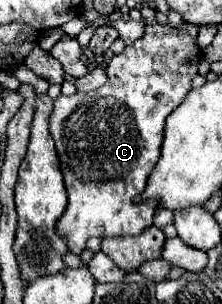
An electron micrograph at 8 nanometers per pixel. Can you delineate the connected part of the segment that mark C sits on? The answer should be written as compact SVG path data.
M159 22L155 24L149 24L145 26L145 32L141 36L141 40L133 42L131 46L125 48L123 54L117 54L111 58L109 66L107 66L107 82L95 90L95 92L75 92L73 96L59 96L55 100L55 110L51 114L51 134L53 134L53 140L55 140L55 146L57 146L57 154L59 154L59 160L61 160L61 172L63 172L63 178L65 178L65 188L67 188L67 194L69 194L69 204L67 204L67 210L63 212L63 216L57 220L57 232L59 236L65 238L65 244L69 248L69 252L73 254L81 254L85 250L85 244L91 236L97 236L97 238L103 238L103 236L127 236L127 234L141 234L147 226L153 224L153 216L155 216L155 210L157 210L157 202L155 200L147 200L147 202L141 202L141 204L133 204L133 196L139 196L147 184L147 178L153 170L153 166L157 164L159 156L161 156L161 144L163 144L163 130L165 130L165 118L183 102L183 98L187 96L187 92L191 90L191 80L199 74L197 72L197 66L199 66L199 60L201 60L201 48L197 46L197 34L199 34L199 26L195 24L189 24L189 22L183 22L179 28L173 28L169 22L163 26Z

